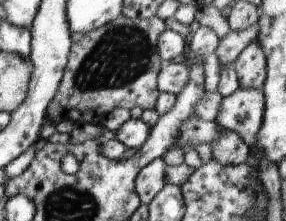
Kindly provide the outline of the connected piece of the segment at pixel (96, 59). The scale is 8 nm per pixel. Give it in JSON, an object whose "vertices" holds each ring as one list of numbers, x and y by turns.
{"vertices":[[118,16,96,30,72,34,71,49,64,76,59,84,56,96,46,108,46,116,55,124,62,120,72,120,75,125,92,123,102,125,105,117,116,108,135,108,156,110,156,100,161,95,158,90,157,76,163,65,158,56,157,40,165,31,165,20,156,16,148,20]]}

